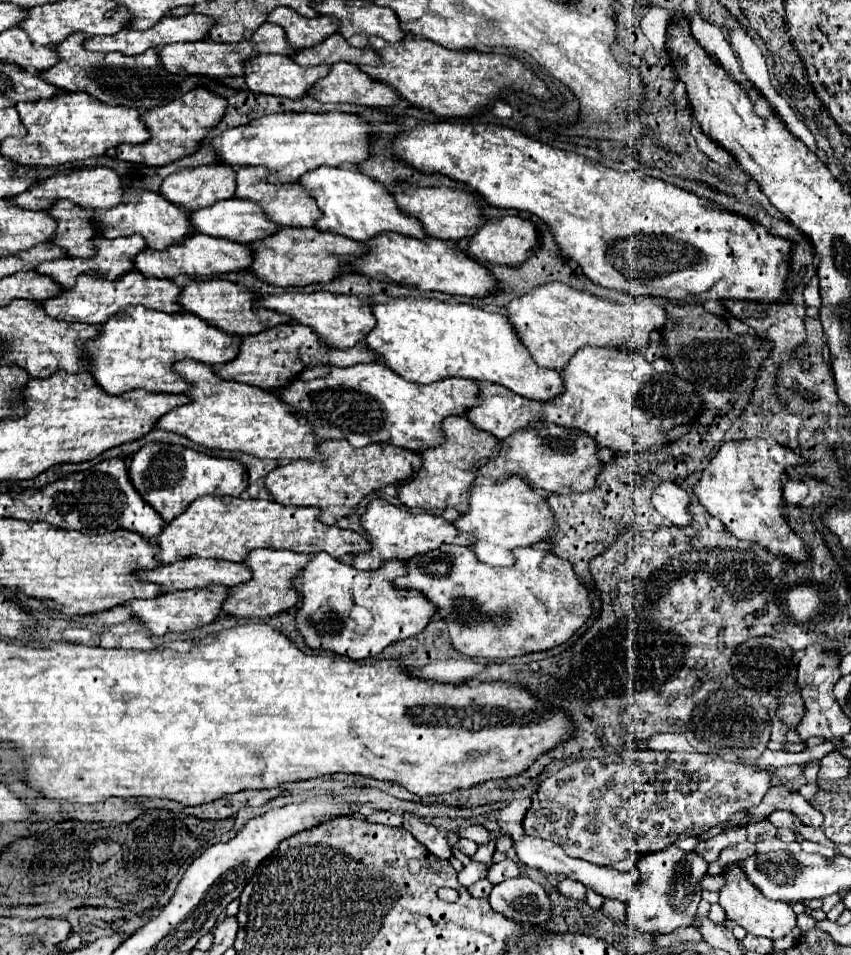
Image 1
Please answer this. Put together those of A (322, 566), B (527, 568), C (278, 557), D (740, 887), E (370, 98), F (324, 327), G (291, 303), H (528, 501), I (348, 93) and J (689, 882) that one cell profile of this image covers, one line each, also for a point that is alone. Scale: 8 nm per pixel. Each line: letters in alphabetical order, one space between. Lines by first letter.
A
B
C
D
E I
F G
H
J

